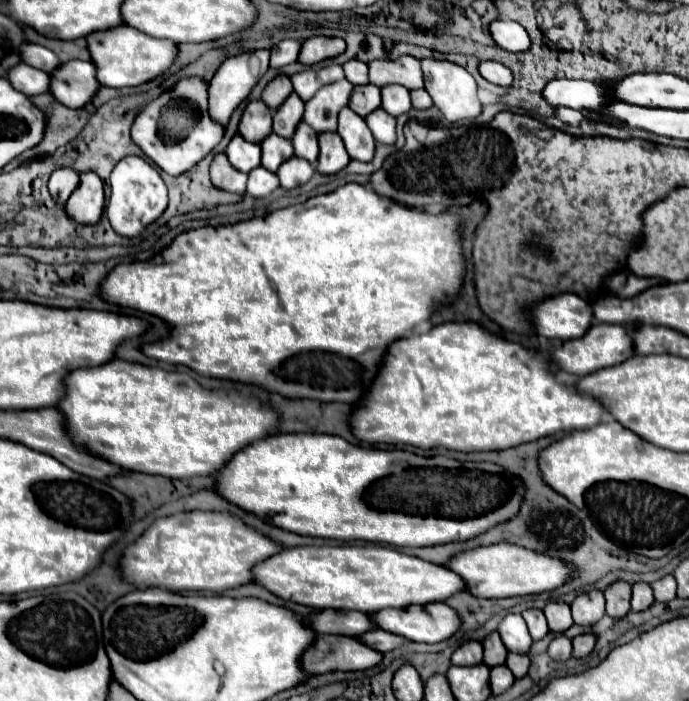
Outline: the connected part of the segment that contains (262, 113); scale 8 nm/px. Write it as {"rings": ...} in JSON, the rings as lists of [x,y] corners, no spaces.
{"rings":[[[251,101],[247,109],[243,111],[241,123],[239,123],[239,133],[243,139],[251,143],[261,143],[267,135],[273,133],[271,127],[271,109],[263,101]]]}

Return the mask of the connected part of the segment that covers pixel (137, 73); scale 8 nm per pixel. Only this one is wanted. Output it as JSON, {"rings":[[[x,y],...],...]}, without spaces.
{"rings":[[[129,25],[97,31],[95,35],[87,37],[87,45],[89,45],[91,59],[97,65],[99,83],[103,83],[105,87],[115,87],[115,89],[135,87],[135,85],[143,85],[147,81],[157,79],[177,61],[177,55],[179,55],[177,43],[171,43],[169,39],[155,39]]]}

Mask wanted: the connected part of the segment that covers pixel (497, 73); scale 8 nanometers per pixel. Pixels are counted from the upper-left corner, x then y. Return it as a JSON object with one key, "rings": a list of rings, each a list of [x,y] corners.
{"rings":[[[483,61],[479,65],[479,73],[489,81],[489,83],[495,83],[495,85],[503,85],[503,87],[509,87],[513,83],[513,73],[511,69],[507,69],[505,65],[501,63],[495,63],[495,61]]]}

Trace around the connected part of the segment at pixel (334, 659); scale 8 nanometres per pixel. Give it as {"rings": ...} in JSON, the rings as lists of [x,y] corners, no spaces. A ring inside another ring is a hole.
{"rings":[[[317,635],[313,647],[303,655],[307,673],[321,675],[329,671],[365,671],[383,663],[383,653],[363,645],[357,637]]]}

